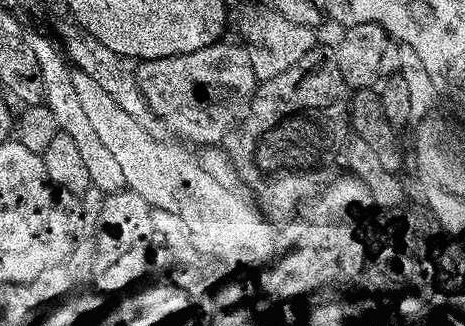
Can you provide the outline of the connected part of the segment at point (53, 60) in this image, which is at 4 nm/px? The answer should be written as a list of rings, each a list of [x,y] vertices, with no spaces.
[[[30,31],[26,33],[26,38],[32,47],[32,55],[36,55],[40,67],[42,86],[44,87],[44,104],[50,108],[52,115],[56,115],[59,130],[75,141],[88,170],[91,186],[98,188],[103,194],[118,193],[121,189],[127,188],[122,168],[119,168],[117,160],[104,147],[103,141],[99,140],[95,128],[91,126],[87,113],[79,102],[79,96],[75,92],[75,84],[72,83],[72,69],[63,52],[56,45],[54,47],[42,33]]]

